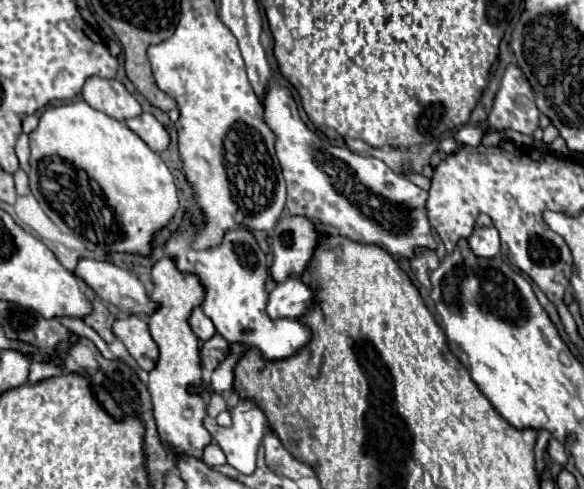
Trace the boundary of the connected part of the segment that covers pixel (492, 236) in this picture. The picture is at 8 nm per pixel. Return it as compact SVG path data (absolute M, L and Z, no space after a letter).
M494 226L474 228L474 234L468 240L468 246L478 258L496 258L500 254L500 236Z

